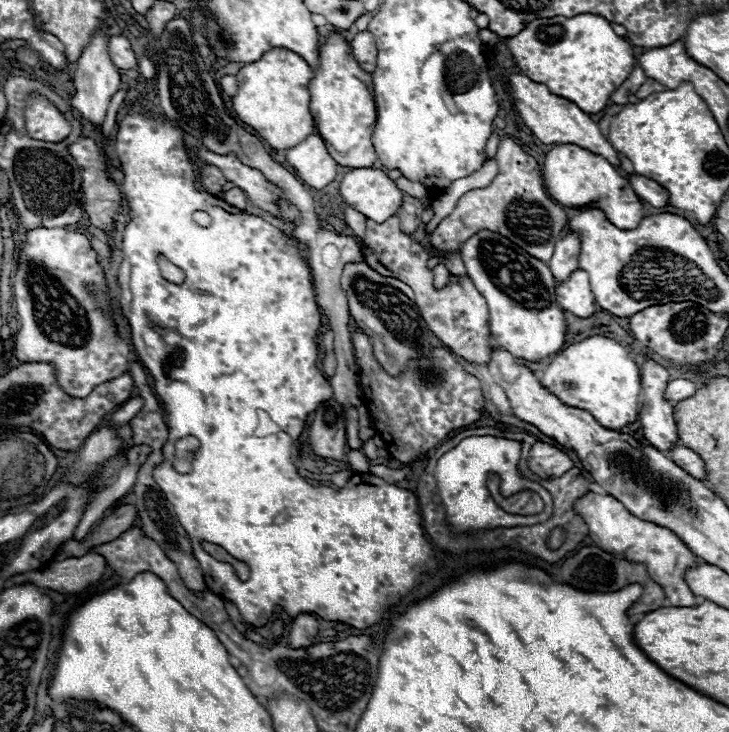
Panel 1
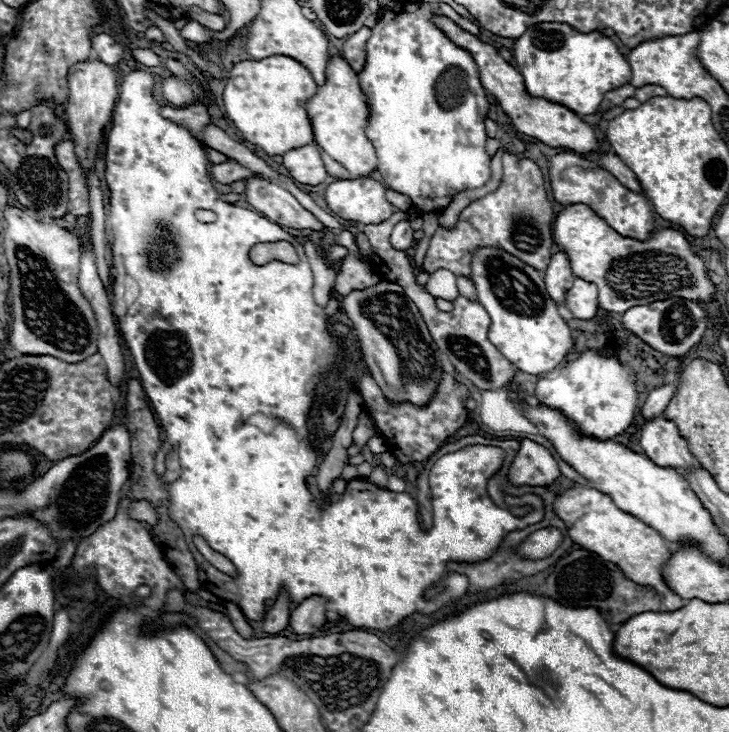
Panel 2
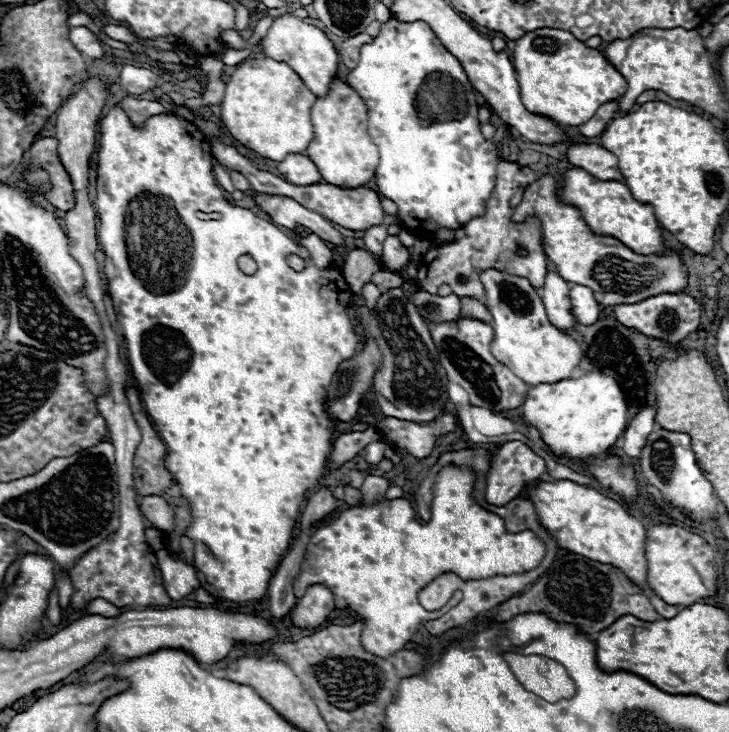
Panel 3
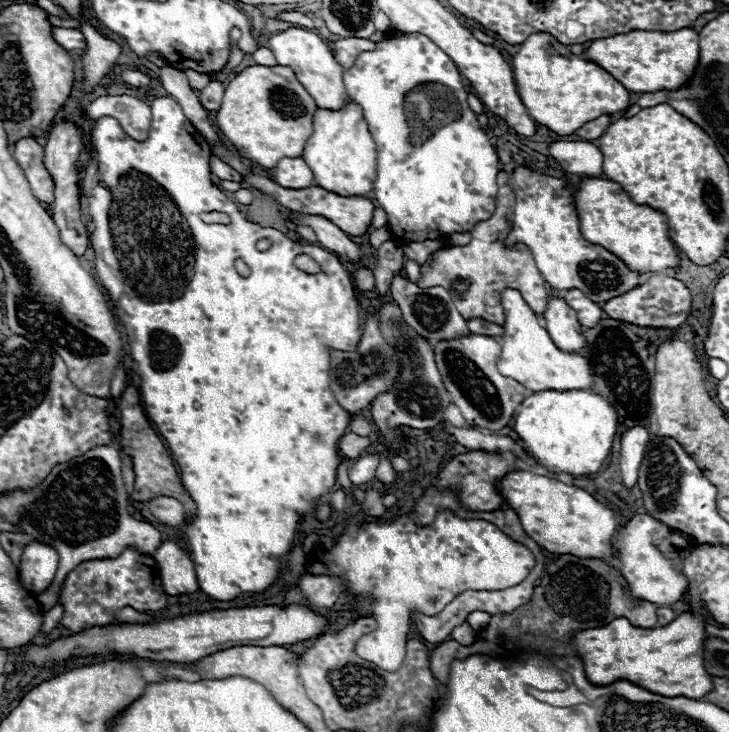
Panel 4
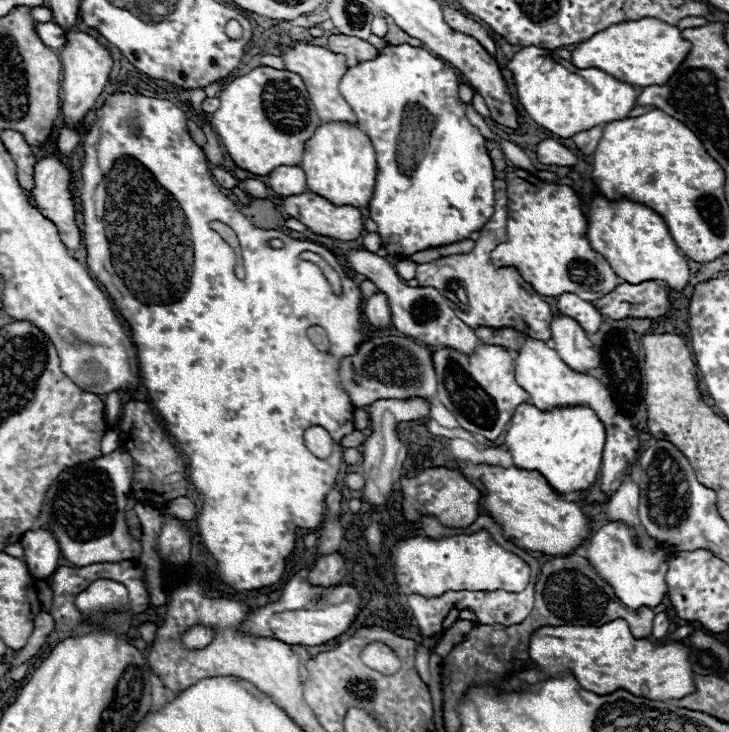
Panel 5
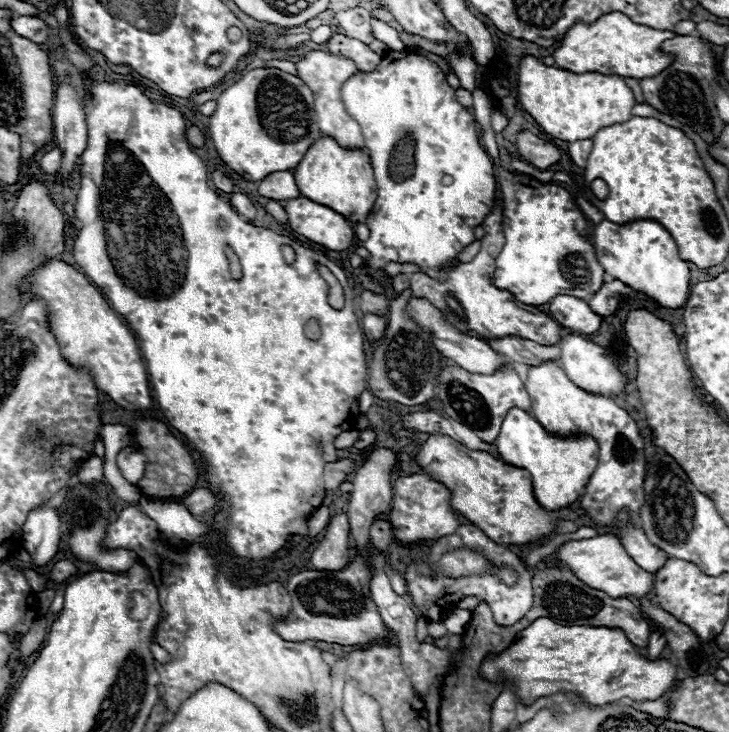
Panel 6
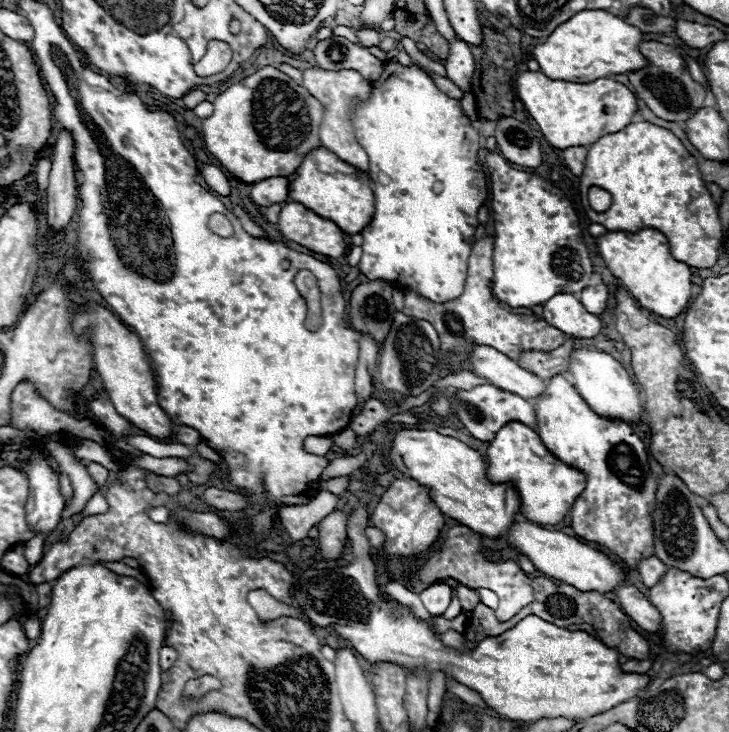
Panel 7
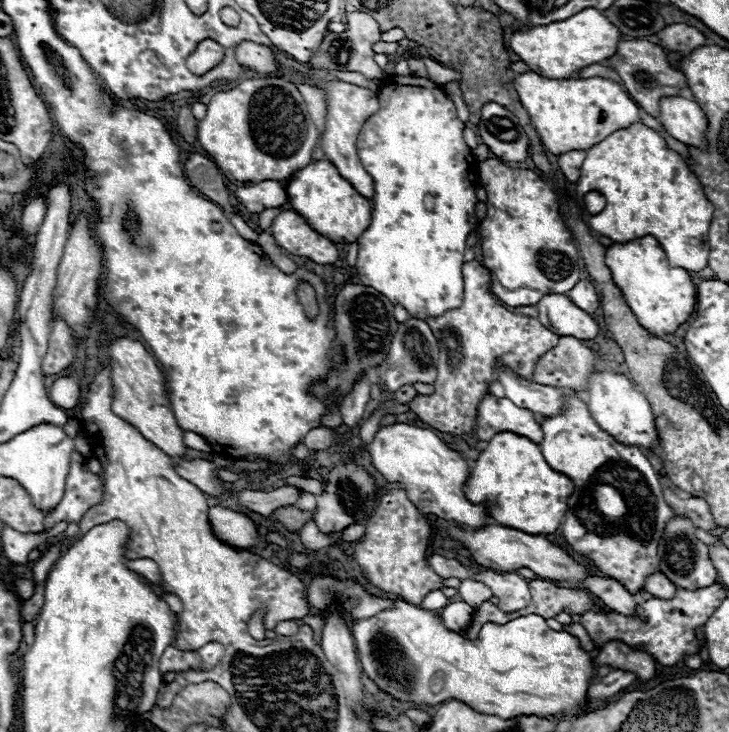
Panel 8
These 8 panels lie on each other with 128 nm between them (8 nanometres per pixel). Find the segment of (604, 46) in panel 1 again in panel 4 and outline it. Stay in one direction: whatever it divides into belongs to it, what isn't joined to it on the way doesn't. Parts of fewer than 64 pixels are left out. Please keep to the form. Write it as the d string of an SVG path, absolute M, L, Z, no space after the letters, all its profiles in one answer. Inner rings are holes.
M532 34L512 56L512 72L518 96L532 120L560 136L576 132L602 114L622 114L632 104L632 94L604 68L568 52L548 34Z

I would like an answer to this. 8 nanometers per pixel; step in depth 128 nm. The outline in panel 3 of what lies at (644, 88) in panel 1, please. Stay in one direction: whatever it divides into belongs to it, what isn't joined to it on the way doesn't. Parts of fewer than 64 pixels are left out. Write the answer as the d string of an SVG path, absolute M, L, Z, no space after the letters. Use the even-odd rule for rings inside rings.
M646 90L646 92L642 92L638 98L636 98L636 104L644 104L644 102L666 102L666 104L676 104L676 100L674 98L670 98L670 96L666 96L664 92L660 92L660 90Z

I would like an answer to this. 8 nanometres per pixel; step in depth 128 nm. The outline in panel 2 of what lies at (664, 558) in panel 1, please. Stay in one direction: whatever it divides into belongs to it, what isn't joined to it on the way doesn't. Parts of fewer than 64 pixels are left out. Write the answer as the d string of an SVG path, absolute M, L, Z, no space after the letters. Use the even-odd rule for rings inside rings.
M574 486L570 490L558 492L552 510L562 522L566 522L568 536L574 544L588 552L596 552L604 560L612 560L632 582L654 588L658 596L664 596L666 612L676 612L686 604L666 586L662 578L662 564L670 558L666 540L652 526L620 510L608 494L602 494L594 488Z

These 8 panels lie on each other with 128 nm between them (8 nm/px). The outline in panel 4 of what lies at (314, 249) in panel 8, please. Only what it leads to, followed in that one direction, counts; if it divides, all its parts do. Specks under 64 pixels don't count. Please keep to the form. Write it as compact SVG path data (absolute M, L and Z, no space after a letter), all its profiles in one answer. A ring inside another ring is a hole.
M248 174L248 184L264 194L268 194L270 198L274 198L278 204L282 204L286 210L290 212L300 212L300 214L310 214L310 216L324 216L326 220L332 220L332 224L336 224L342 232L348 232L350 236L362 236L368 230L372 230L370 222L372 222L372 214L374 214L374 204L364 198L364 196L338 196L332 192L326 192L320 186L310 186L310 188L302 188L302 190L290 190L290 188L282 188L276 182L268 180L268 178L260 178L254 174Z

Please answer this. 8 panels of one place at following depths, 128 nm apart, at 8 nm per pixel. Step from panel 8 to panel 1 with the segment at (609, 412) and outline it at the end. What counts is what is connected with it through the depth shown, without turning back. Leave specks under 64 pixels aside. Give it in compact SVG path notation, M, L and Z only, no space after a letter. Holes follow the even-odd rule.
M572 232L556 242L548 268L558 284L568 280L568 276L578 270L578 254L580 254L580 240L576 240Z

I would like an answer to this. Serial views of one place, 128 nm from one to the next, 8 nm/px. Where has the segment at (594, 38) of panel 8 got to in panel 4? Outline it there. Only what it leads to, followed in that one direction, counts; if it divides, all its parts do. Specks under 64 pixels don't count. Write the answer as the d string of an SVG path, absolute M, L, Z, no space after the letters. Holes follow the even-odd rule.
M680 28L674 32L658 30L632 30L628 34L616 34L608 38L592 40L584 52L584 58L600 64L616 80L620 80L630 92L656 92L660 88L680 88L696 70L698 64L698 32L692 28Z

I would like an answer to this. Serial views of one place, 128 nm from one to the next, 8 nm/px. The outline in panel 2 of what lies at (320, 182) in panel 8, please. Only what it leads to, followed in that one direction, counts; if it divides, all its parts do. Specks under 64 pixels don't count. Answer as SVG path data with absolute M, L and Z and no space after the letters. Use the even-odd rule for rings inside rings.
M330 58L326 68L326 84L318 88L316 96L312 96L312 100L306 104L306 110L314 130L314 144L334 160L324 162L328 176L336 180L354 180L370 176L376 170L378 156L364 132L368 126L368 102L360 92L358 74L344 58Z

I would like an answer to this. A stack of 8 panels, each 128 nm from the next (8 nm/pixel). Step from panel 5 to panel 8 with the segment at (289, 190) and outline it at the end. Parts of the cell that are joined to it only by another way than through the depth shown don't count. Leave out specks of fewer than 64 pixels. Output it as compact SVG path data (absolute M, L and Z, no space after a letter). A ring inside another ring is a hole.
M264 180L254 186L240 186L236 198L246 206L248 212L260 214L264 208L278 208L288 200L286 188L282 182Z

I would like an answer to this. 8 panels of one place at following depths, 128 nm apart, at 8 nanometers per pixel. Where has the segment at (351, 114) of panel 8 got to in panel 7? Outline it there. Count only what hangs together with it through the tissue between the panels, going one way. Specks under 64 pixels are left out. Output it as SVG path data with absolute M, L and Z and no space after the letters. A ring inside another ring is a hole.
M308 68L304 70L304 88L322 104L324 108L324 118L320 124L320 142L324 148L332 150L340 160L346 164L354 166L356 170L368 174L368 156L366 152L356 144L354 136L354 126L350 120L350 102L358 98L360 102L366 102L372 92L372 82L364 80L358 72L354 70L340 70L340 72L328 72L322 68Z

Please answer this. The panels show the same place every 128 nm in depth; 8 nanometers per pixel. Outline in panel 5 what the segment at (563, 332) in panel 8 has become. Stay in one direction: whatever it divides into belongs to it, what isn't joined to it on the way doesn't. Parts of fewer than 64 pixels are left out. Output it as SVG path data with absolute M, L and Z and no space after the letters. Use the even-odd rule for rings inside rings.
M562 294L556 298L556 308L560 314L574 318L586 332L598 332L602 324L602 314L594 308L592 302L578 298L576 294Z

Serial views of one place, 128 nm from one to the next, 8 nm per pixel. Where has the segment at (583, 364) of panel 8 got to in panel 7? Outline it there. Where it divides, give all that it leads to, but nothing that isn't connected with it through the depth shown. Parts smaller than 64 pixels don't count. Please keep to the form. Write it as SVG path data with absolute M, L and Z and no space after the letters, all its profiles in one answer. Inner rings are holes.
M570 338L564 340L562 346L550 350L550 352L524 352L518 360L518 364L540 376L542 380L550 380L558 374L566 374L570 368L570 354L574 350L574 342Z

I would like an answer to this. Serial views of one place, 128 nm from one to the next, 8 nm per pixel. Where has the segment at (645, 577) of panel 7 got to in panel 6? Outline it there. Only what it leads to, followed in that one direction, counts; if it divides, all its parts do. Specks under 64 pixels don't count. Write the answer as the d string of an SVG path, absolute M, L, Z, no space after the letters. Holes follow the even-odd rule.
M630 526L626 532L620 534L620 540L622 540L622 546L626 548L626 552L632 556L632 560L636 560L636 564L650 574L658 572L668 560L668 554L660 552L660 548L650 544L644 530L640 530L640 528Z

